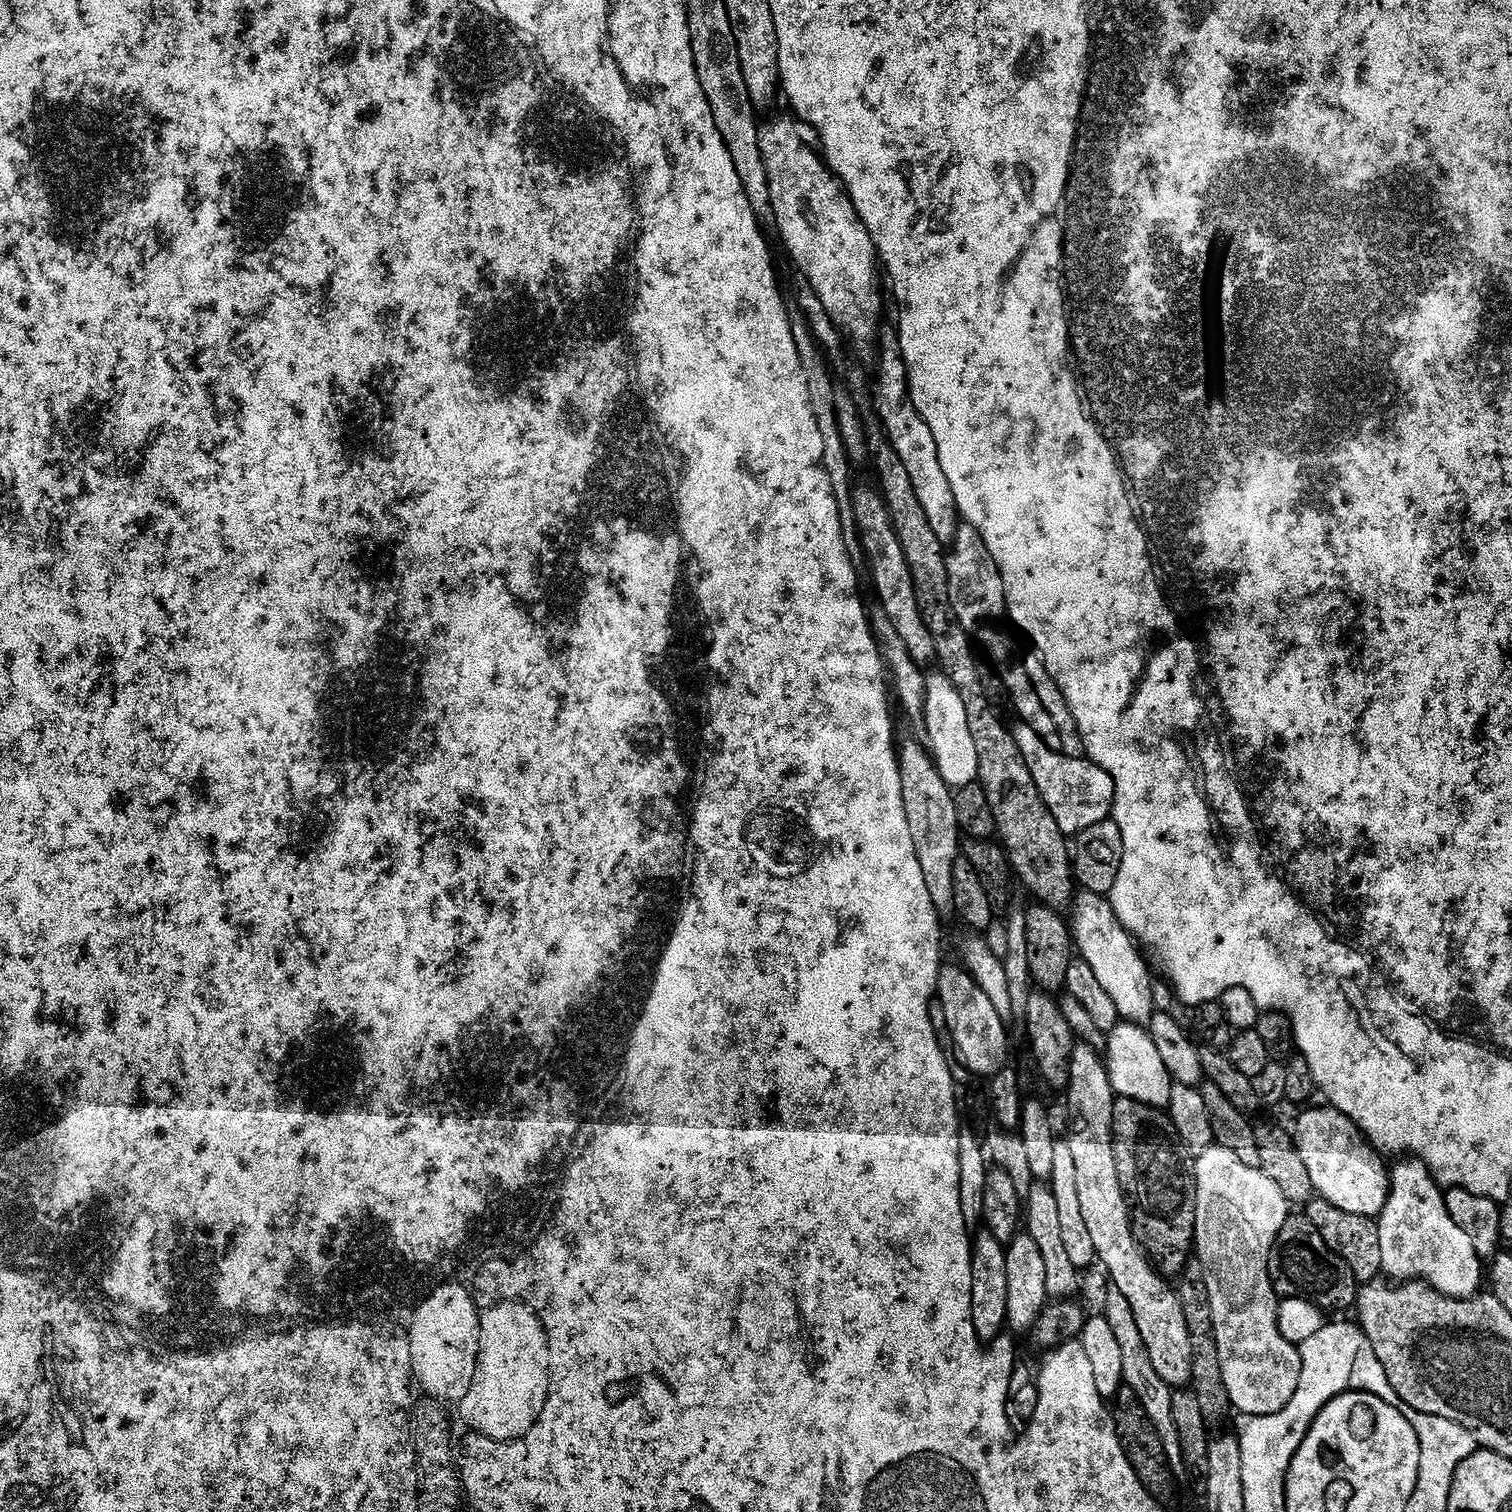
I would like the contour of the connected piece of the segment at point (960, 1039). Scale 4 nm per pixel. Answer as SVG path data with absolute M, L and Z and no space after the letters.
M945 963L936 978L935 1003L940 1004L944 1024L952 1035L956 1056L976 1076L989 1078L1005 1067L1008 1056L1008 1034L1004 1030L1005 1021L994 1010L990 998L978 986L968 969L959 963Z

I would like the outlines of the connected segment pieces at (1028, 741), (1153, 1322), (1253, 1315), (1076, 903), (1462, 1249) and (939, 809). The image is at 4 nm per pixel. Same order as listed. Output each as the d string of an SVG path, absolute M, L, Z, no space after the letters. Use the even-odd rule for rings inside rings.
M1025 724L1015 725L1012 733L1015 745L1018 746L1027 769L1030 770L1040 797L1054 815L1060 832L1066 836L1075 836L1111 815L1116 791L1112 775L1108 771L1102 770L1085 757L1067 756L1059 750L1048 748L1038 738L1038 734Z
M1077 1043L1068 1060L1068 1135L1066 1141L1070 1146L1071 1156L1075 1161L1076 1180L1078 1182L1079 1205L1082 1206L1083 1219L1090 1230L1091 1241L1094 1242L1096 1260L1108 1271L1112 1279L1111 1287L1130 1302L1130 1310L1134 1310L1134 1322L1138 1322L1138 1330L1142 1334L1142 1342L1146 1342L1146 1354L1150 1354L1150 1362L1162 1382L1166 1382L1173 1390L1184 1390L1192 1382L1192 1347L1190 1336L1186 1330L1186 1320L1182 1314L1180 1297L1177 1289L1172 1288L1167 1279L1157 1272L1147 1252L1141 1248L1132 1233L1132 1218L1128 1211L1128 1202L1118 1178L1118 1166L1114 1162L1114 1144L1112 1143L1112 1115L1114 1114L1114 1093L1110 1086L1108 1069L1105 1061L1088 1044Z
M1213 1146L1205 1148L1194 1160L1196 1190L1196 1239L1194 1256L1204 1271L1208 1301L1212 1311L1212 1334L1222 1362L1222 1378L1226 1382L1233 1409L1242 1415L1278 1414L1294 1397L1301 1372L1300 1350L1279 1333L1278 1297L1272 1289L1268 1259L1274 1242L1290 1214L1288 1199L1270 1182L1259 1168L1246 1166L1230 1150Z
M1080 890L1072 897L1071 908L1070 931L1079 959L1088 963L1106 994L1114 998L1114 1006L1121 1021L1147 1025L1154 1011L1152 978L1148 974L1148 966L1140 954L1137 941L1125 930L1122 922L1118 922L1111 899Z
M1401 1160L1401 1164L1391 1165L1386 1206L1376 1220L1383 1275L1396 1282L1423 1282L1455 1300L1472 1299L1481 1291L1482 1257L1474 1250L1474 1242L1466 1238L1466 1230L1450 1218L1444 1192L1432 1179L1432 1171L1421 1160Z
M908 740L898 748L900 763L901 800L904 803L905 820L909 826L910 838L914 842L914 850L918 854L918 862L922 865L922 875L926 878L926 890L930 890L930 898L938 906L947 905L954 898L954 862L962 852L962 833L956 820L956 811L952 801L954 792L946 782L942 782L942 774L938 774L936 763L931 760L925 747Z

